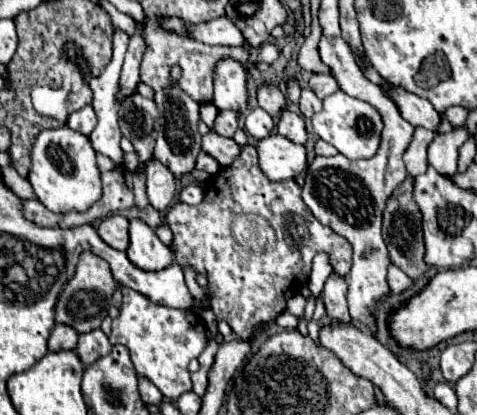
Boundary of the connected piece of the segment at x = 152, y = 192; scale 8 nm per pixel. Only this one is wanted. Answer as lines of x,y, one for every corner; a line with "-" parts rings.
152,159
146,165
146,187
148,187
148,199
152,207
156,207
158,211
170,207
176,195
176,179
172,171
158,159

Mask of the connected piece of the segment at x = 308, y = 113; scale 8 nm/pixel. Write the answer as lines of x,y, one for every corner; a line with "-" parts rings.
302,89
302,97
300,97
298,107
306,119
312,119
312,115
322,109
322,101
310,89

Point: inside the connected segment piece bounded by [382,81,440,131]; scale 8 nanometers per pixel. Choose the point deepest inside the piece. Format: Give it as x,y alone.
416,110

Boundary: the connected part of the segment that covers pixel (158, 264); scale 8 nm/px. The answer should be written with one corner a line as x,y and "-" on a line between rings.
130,221
130,245
126,249
128,259
144,271
160,271
174,263
174,253
164,245
156,233
142,221

